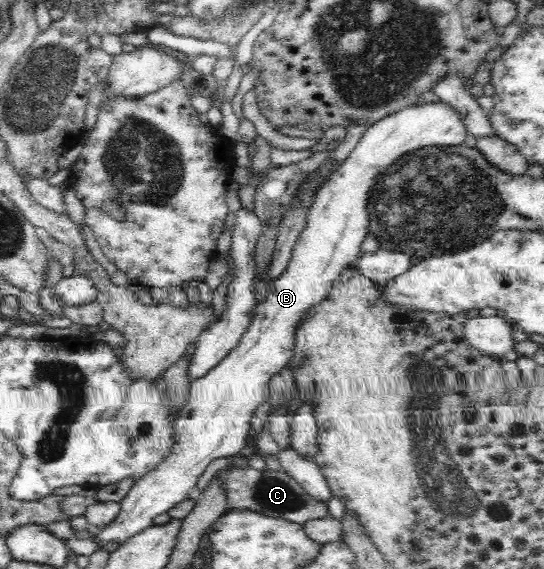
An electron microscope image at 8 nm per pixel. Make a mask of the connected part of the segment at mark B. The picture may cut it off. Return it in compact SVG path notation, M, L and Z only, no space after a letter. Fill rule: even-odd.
M441 99L402 108L366 128L337 172L315 193L285 270L270 282L265 298L254 306L250 325L239 344L209 372L190 382L187 403L175 420L171 454L158 462L157 469L133 484L120 501L121 512L117 518L93 535L96 550L109 553L105 546L122 546L151 526L155 516L187 497L211 460L239 455L246 444L250 419L267 400L267 382L293 357L294 330L301 324L305 312L326 297L342 270L353 265L362 253L359 246L368 235L368 198L376 176L407 152L421 147L461 145L465 138L467 127L459 111Z

